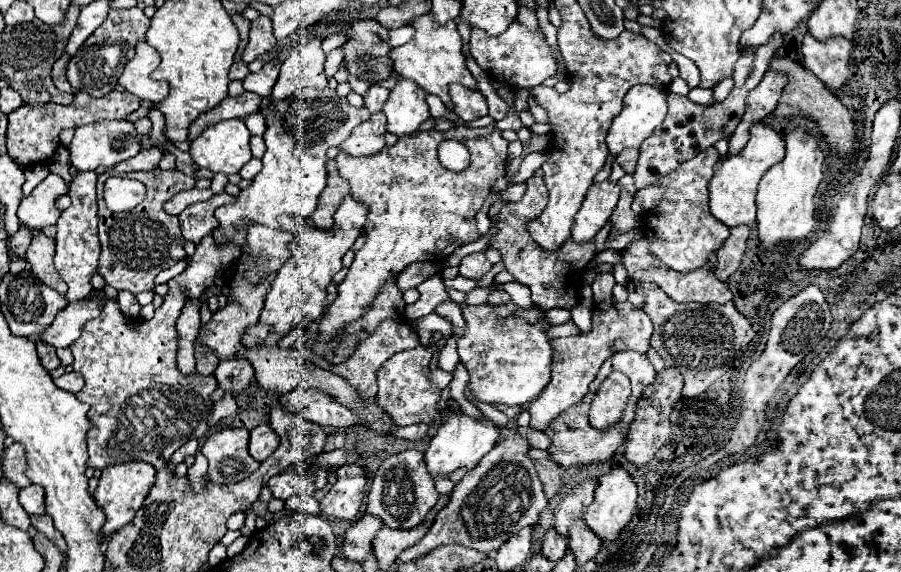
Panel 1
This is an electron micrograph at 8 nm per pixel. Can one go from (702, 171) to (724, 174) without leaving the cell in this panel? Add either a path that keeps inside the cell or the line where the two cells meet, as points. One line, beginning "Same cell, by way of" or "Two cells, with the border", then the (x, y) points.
Two cells, with the border (721, 156), (720, 160), (714, 165), (713, 177), (709, 180), (709, 208), (711, 214), (730, 229)

